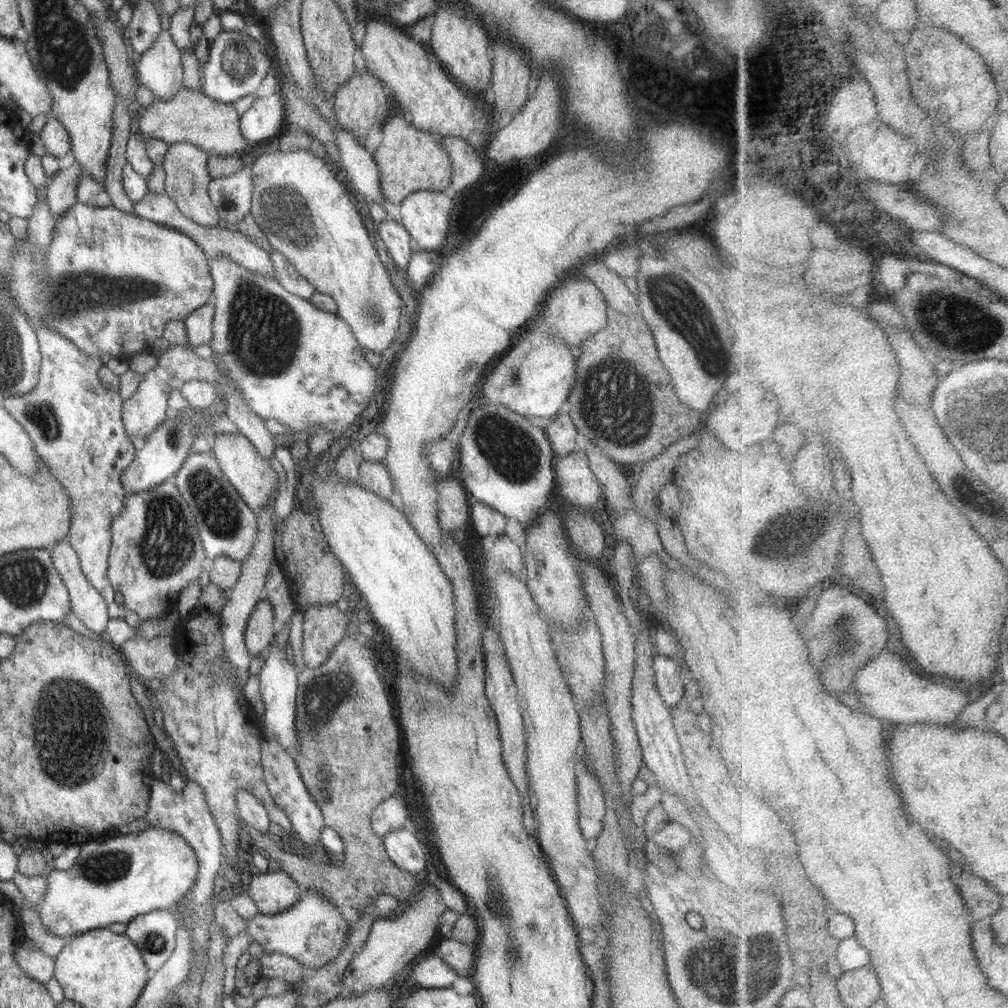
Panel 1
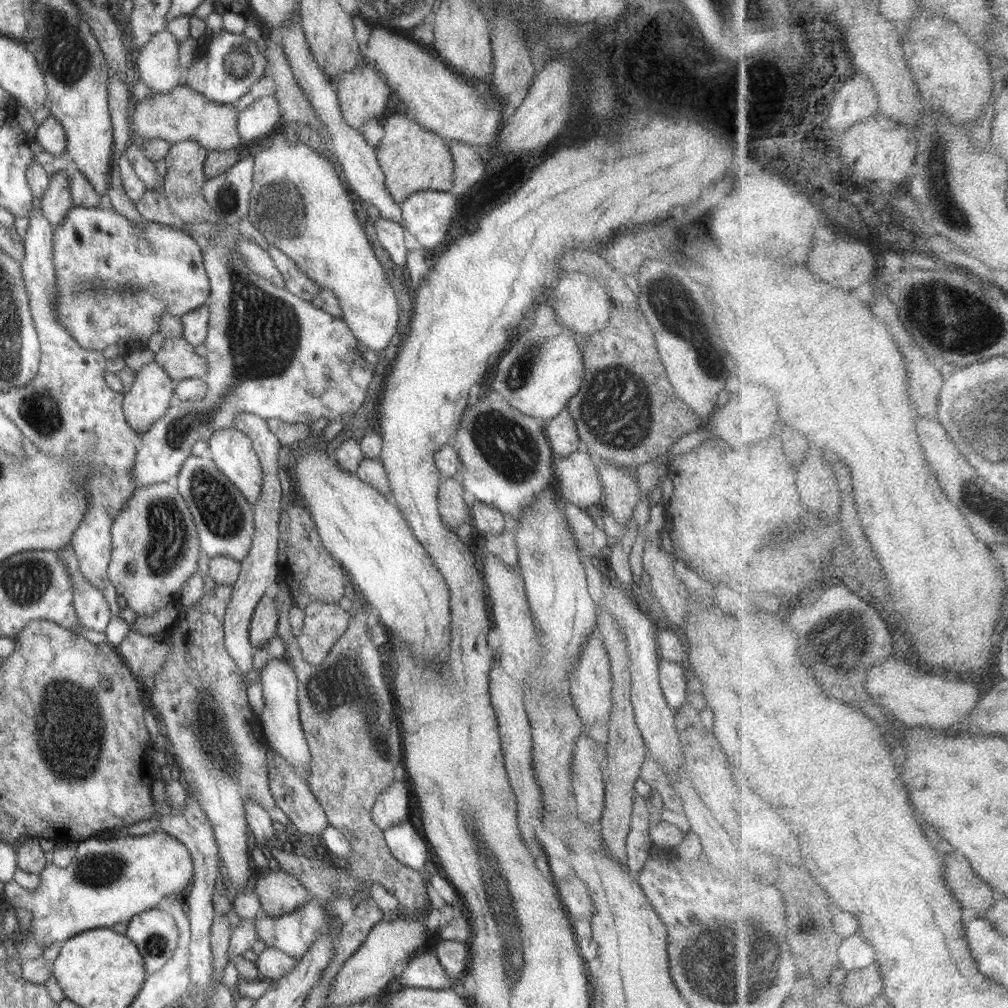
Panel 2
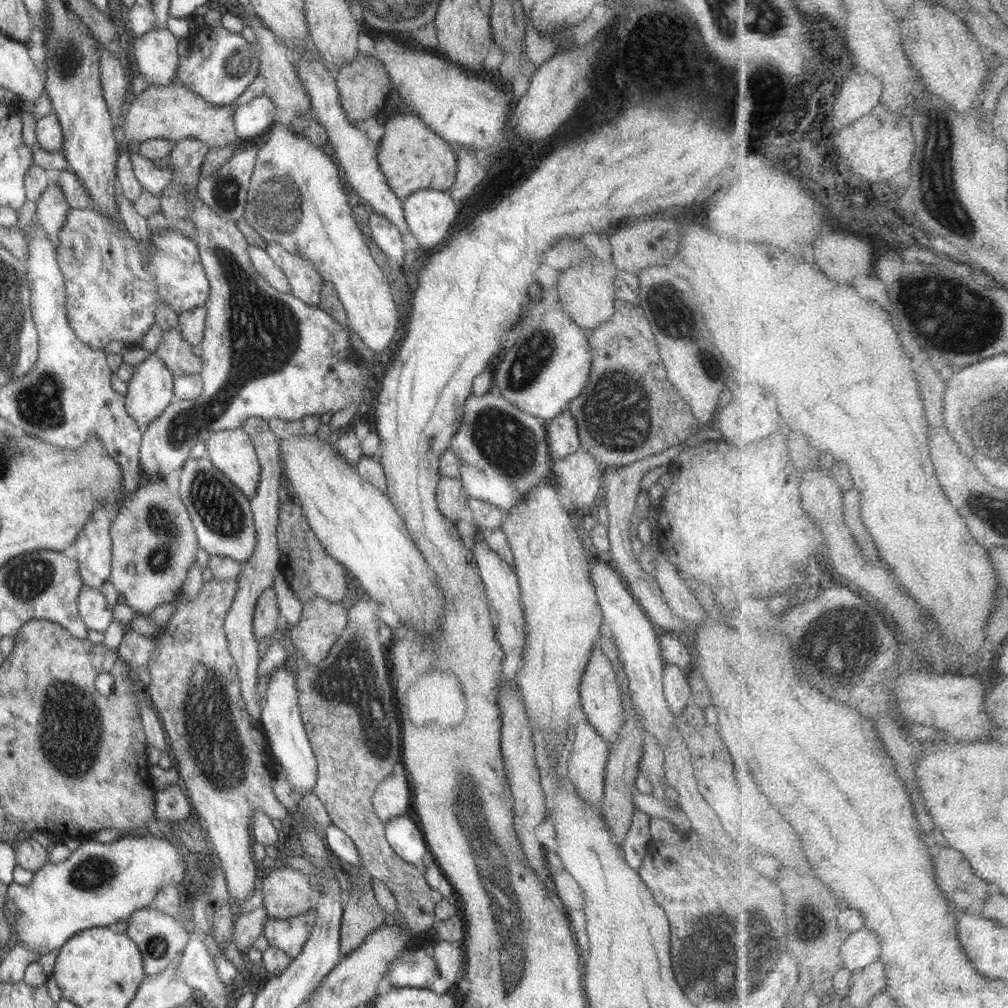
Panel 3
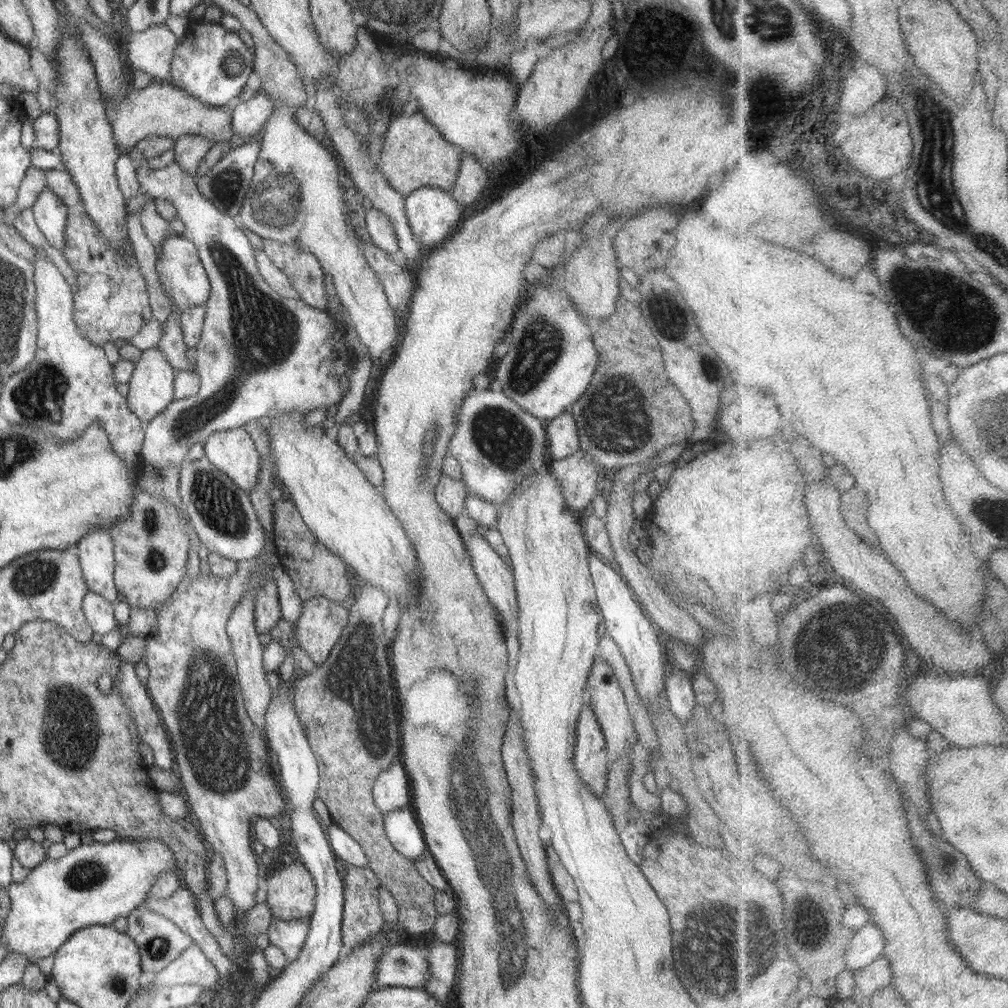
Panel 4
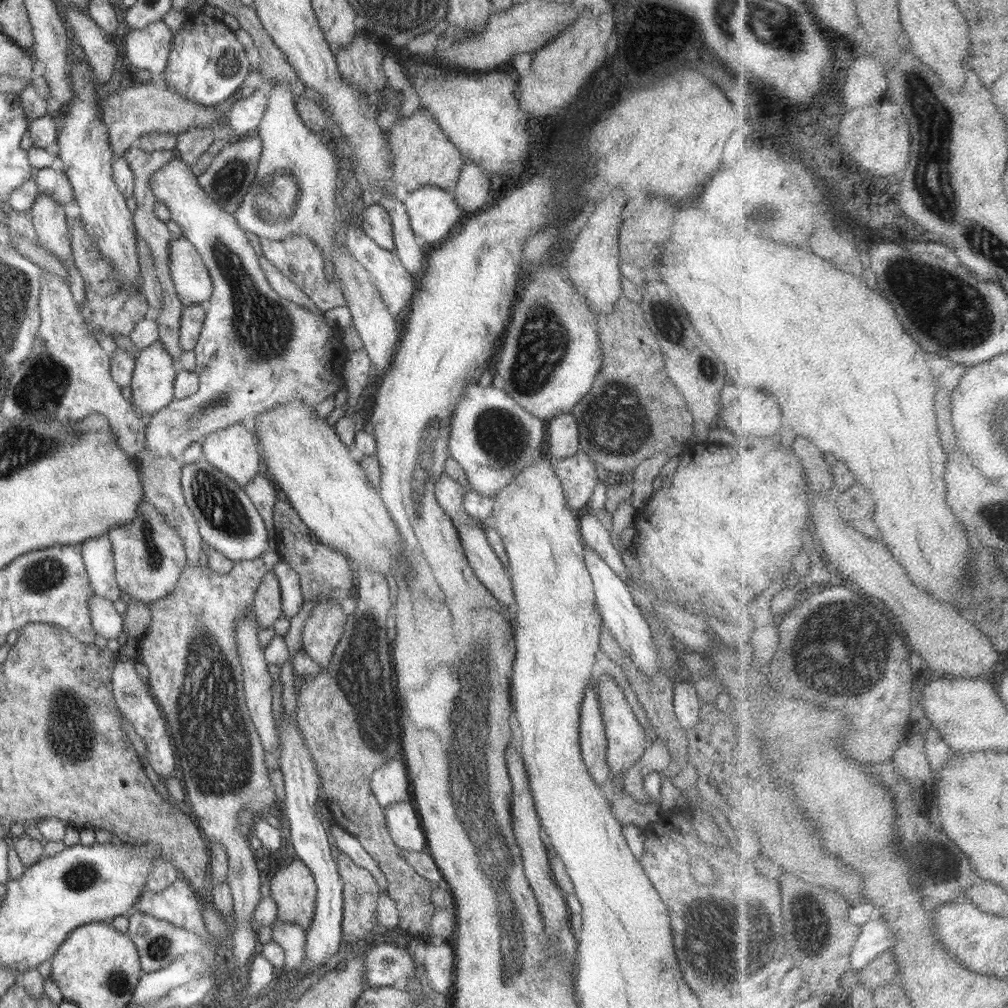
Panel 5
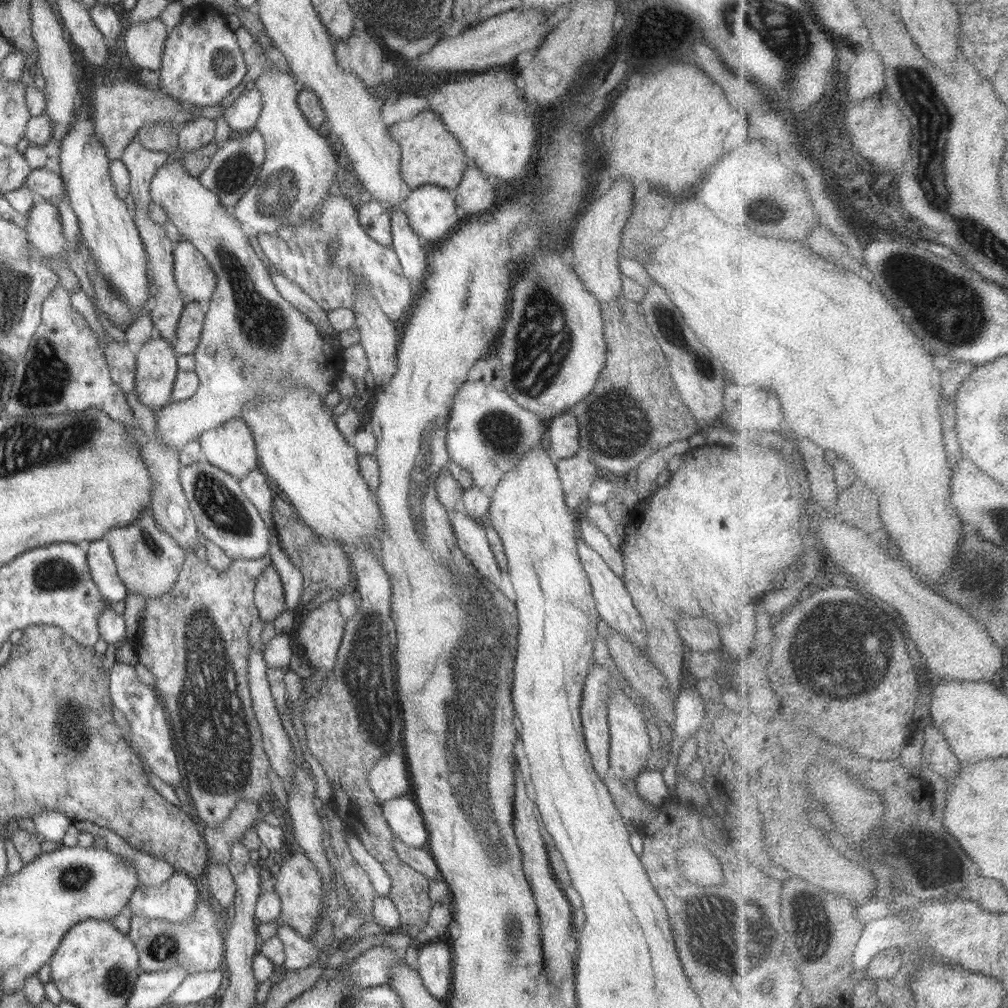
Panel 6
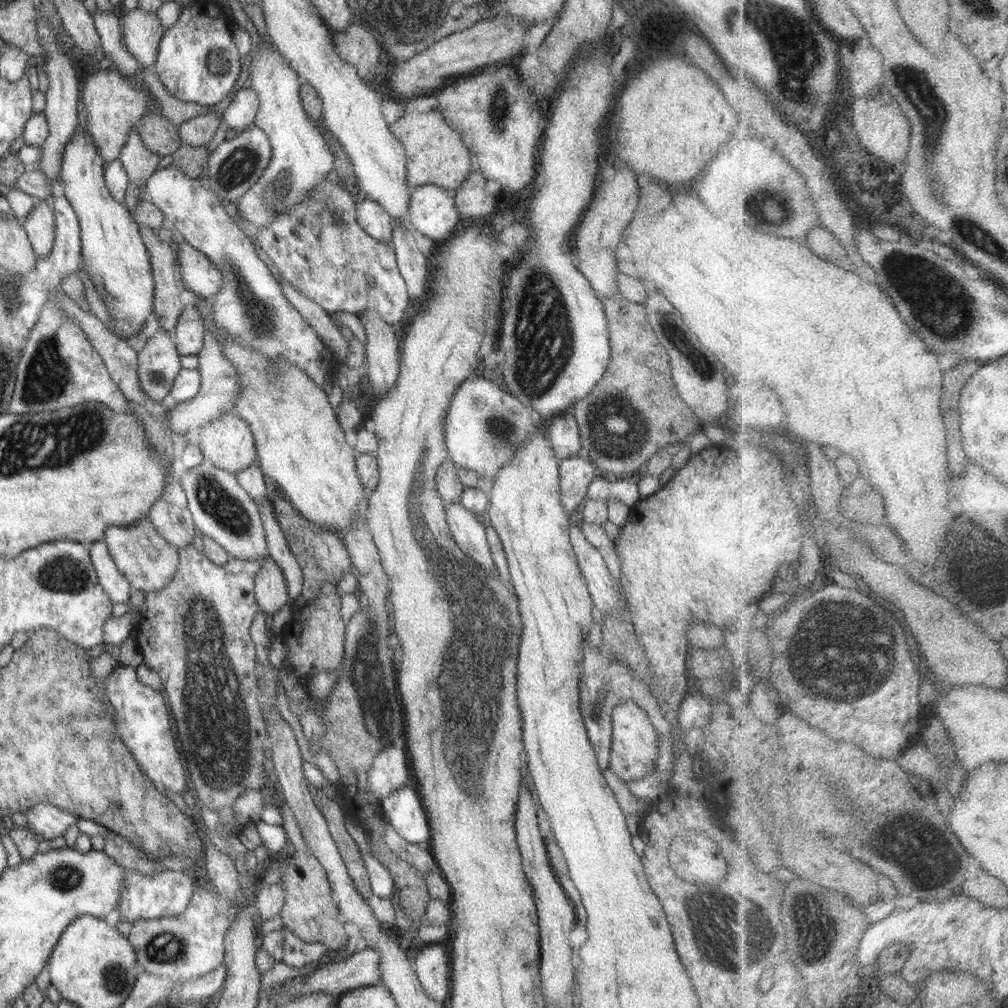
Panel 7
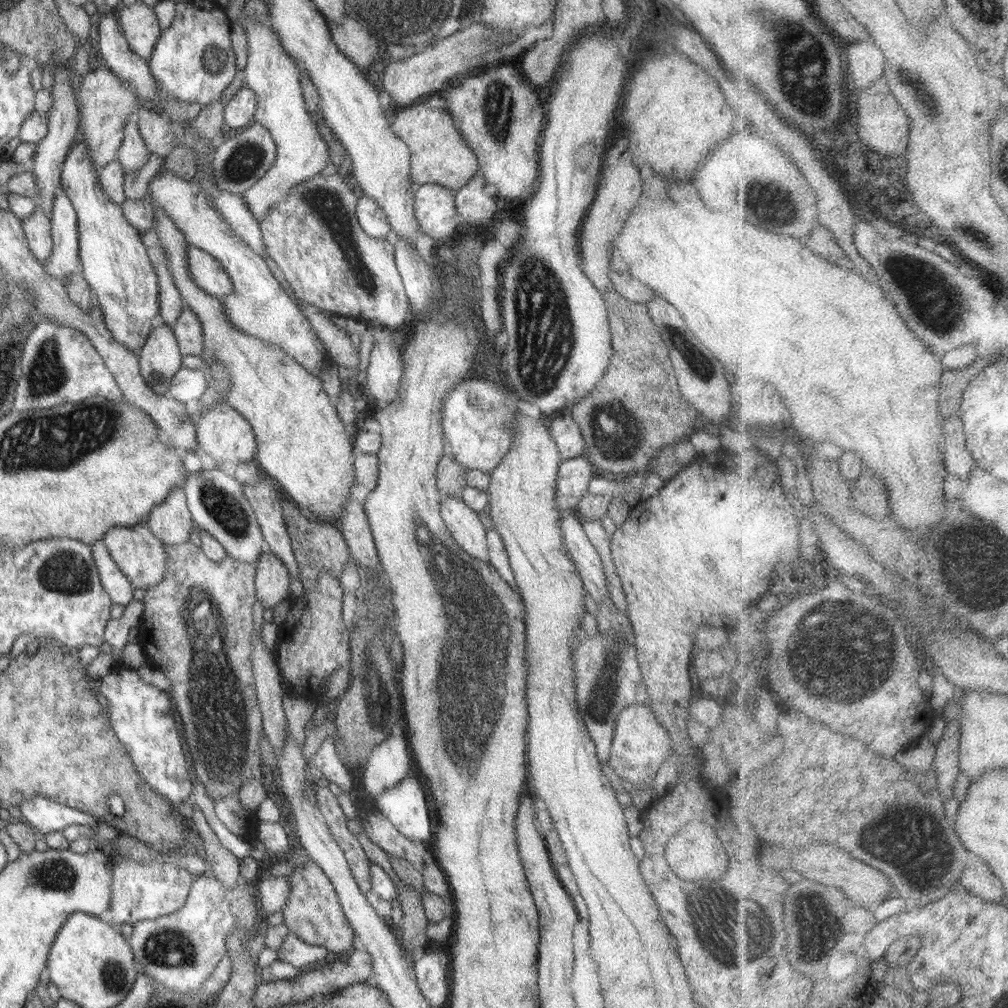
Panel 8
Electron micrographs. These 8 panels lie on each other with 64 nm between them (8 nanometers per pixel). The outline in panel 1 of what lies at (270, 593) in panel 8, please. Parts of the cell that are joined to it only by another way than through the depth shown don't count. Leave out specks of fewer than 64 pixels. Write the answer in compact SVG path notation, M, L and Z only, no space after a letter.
M262 598L254 606L244 630L244 643L250 654L264 655L271 646L276 631L274 607L268 599Z

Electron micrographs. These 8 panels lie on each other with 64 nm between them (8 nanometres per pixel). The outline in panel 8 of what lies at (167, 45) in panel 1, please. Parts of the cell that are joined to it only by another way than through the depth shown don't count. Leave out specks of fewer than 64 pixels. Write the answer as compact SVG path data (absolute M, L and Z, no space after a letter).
M142 1L124 5L124 8L118 10L118 22L130 49L148 64L150 55L154 52L154 45L162 34L153 6Z

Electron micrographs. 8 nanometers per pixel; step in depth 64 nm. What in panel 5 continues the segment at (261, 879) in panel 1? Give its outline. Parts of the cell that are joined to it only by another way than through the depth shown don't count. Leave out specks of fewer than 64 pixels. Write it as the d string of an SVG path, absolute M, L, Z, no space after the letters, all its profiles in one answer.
M291 858L270 875L270 895L278 904L278 919L308 931L315 916L317 886L302 860Z

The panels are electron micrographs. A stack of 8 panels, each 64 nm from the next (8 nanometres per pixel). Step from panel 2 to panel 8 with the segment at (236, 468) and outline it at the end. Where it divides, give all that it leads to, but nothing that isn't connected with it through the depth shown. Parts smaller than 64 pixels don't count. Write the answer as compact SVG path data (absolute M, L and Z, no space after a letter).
M220 402L212 409L202 411L195 421L197 444L216 461L216 464L249 462L257 454L257 441L252 426L232 406Z

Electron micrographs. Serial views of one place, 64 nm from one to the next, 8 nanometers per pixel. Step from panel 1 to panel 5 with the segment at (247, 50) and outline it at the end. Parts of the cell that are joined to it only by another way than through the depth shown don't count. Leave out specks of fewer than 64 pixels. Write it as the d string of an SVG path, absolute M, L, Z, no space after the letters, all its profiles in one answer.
M202 10L199 14L189 15L173 36L166 71L161 79L163 84L184 99L202 106L222 107L240 89L250 70L246 49L236 32L222 21L206 16Z

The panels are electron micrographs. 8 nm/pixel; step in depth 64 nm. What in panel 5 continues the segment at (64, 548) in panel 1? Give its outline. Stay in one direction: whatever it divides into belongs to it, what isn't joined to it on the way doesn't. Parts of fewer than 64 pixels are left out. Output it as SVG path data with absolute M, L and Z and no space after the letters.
M98 595L92 596L90 619L92 619L94 630L105 639L124 638L122 616L114 609L112 601Z

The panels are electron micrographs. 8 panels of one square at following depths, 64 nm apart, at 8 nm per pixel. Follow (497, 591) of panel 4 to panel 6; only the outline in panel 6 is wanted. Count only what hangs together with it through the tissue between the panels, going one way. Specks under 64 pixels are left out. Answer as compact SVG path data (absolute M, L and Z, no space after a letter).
M462 508L449 512L448 518L460 550L478 573L501 589L506 573L497 564L486 536L486 525L478 523L477 518L466 514Z

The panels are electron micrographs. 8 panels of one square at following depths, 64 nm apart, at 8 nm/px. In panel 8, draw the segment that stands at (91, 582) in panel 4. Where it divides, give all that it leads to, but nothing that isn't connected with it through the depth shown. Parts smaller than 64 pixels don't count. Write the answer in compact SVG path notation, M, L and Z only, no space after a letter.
M102 540L94 542L91 549L96 571L104 590L109 594L113 604L127 607L134 600L133 590L135 588L132 583L113 562Z

